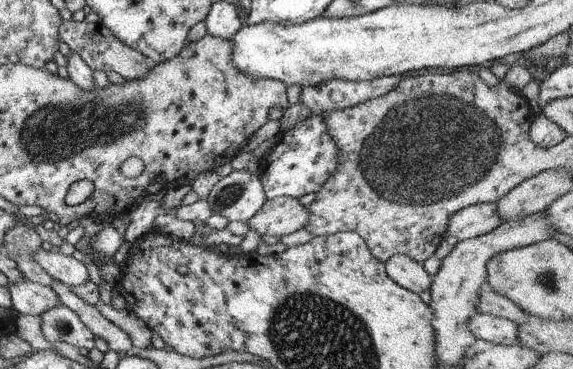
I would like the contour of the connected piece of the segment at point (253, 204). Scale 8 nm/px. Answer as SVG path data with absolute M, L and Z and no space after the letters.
M235 170L229 176L221 177L207 197L213 214L222 215L229 222L249 221L263 207L266 199L258 175Z

